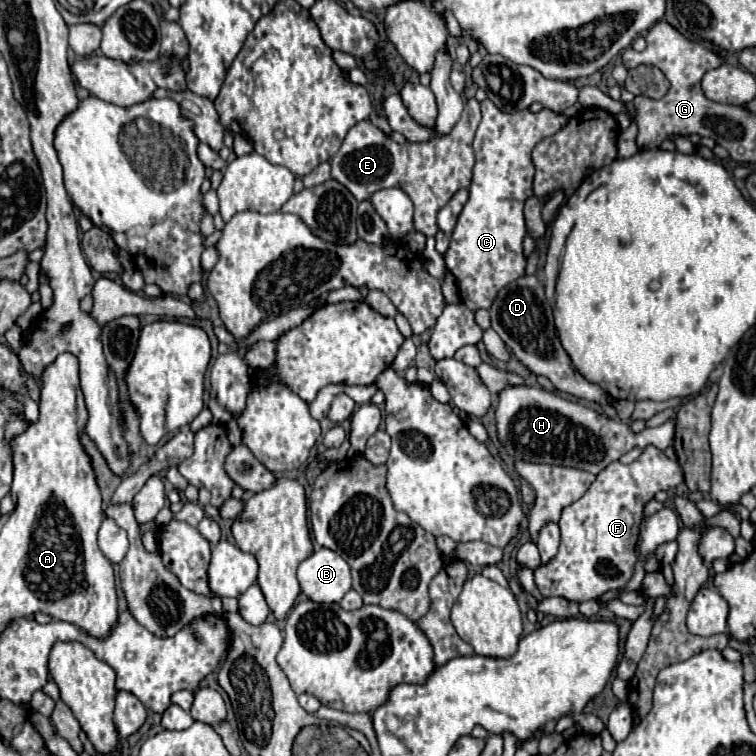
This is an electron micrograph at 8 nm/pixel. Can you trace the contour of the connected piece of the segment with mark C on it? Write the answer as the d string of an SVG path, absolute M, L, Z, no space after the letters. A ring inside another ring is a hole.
M485 99L481 103L481 113L483 113L483 119L479 123L479 129L477 129L475 141L473 141L477 161L473 167L473 181L469 187L469 199L459 215L457 227L451 235L451 245L445 253L447 269L455 275L459 291L461 291L459 293L461 303L465 307L469 307L471 311L489 309L499 289L503 289L511 281L517 281L521 275L525 275L527 259L523 255L523 237L527 235L527 225L525 225L523 205L525 205L525 199L529 199L533 195L535 167L531 163L531 149L543 137L557 133L569 121L569 117L565 113L549 111L547 107L541 109L539 113L533 113L529 109L517 111L517 113L503 113L489 99Z

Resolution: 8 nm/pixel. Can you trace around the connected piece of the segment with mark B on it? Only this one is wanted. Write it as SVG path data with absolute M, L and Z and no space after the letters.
M317 549L299 569L301 591L315 603L337 603L351 589L351 571L345 559L331 549Z

